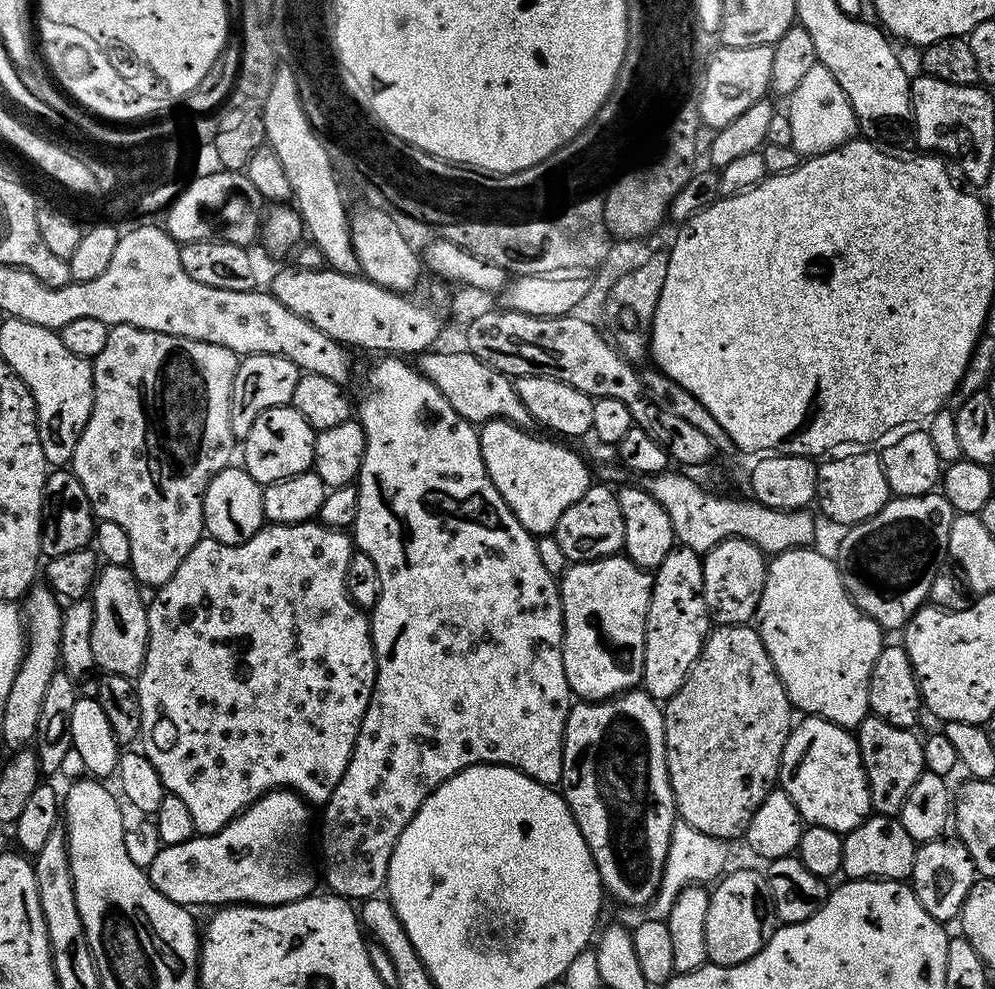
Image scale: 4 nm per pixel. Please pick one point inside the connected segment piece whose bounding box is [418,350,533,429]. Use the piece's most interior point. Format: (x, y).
(479, 393)

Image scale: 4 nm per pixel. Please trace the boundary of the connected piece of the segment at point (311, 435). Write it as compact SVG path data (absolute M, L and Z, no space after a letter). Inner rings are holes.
M291 406L266 410L258 414L258 418L254 418L250 434L242 438L244 444L242 467L250 474L250 478L254 478L261 486L307 472L313 467L316 433L310 422L306 422L306 418L302 418L302 414L298 414L298 410Z

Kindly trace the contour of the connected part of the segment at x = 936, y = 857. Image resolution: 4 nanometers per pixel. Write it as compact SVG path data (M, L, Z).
M941 838L931 840L917 847L914 854L914 870L910 877L912 893L922 902L922 910L930 914L930 918L941 922L955 921L966 902L966 894L970 894L970 886L974 886L978 873L970 858L970 850L959 838Z

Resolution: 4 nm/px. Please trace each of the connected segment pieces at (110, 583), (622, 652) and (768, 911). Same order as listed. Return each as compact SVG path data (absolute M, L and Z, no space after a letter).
M105 563L97 571L90 593L94 610L90 650L94 654L94 665L101 673L122 674L122 678L131 681L139 676L148 649L148 606L142 604L138 594L140 586L128 564Z
M624 554L607 556L601 560L587 560L581 564L573 563L559 577L560 601L564 611L566 682L581 701L611 700L622 692L633 691L643 681L644 631L652 597L652 577L653 573L649 569L639 568Z
M752 868L731 872L715 885L716 889L711 889L706 910L706 954L711 963L721 964L723 968L754 958L754 954L768 945L778 927L767 875Z

